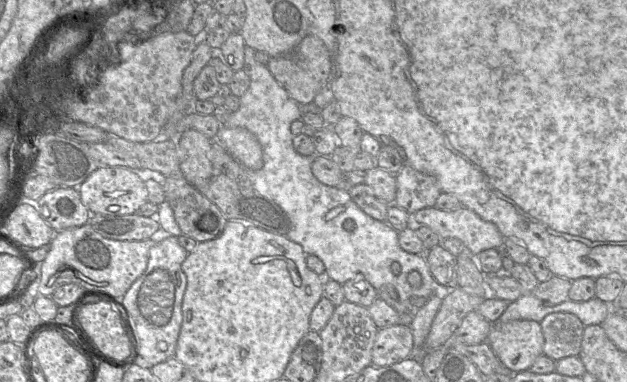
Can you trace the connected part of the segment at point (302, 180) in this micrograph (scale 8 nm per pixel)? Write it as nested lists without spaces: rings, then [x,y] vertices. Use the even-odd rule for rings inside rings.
[[[245,45],[243,71],[248,75],[250,84],[239,98],[239,108],[231,113],[222,126],[245,128],[255,135],[261,145],[263,166],[256,171],[245,168],[247,177],[256,191],[285,211],[291,223],[286,237],[301,245],[306,255],[315,255],[323,262],[326,269],[324,278],[343,285],[362,275],[376,290],[383,285],[395,288],[398,299],[391,299],[415,315],[409,327],[414,341],[413,357],[420,359],[431,324],[450,289],[433,278],[424,254],[410,254],[400,247],[399,232],[387,222],[366,215],[347,191],[324,185],[313,176],[311,164],[316,155],[302,156],[294,150],[290,126],[293,121],[301,119],[304,112],[320,110],[313,102],[299,105],[291,99],[267,66],[255,60],[255,52]],[[412,271],[421,275],[421,286],[418,288],[412,287],[407,281],[407,275]],[[414,297],[426,298],[426,305],[422,308],[414,306],[411,304],[411,298]]]

